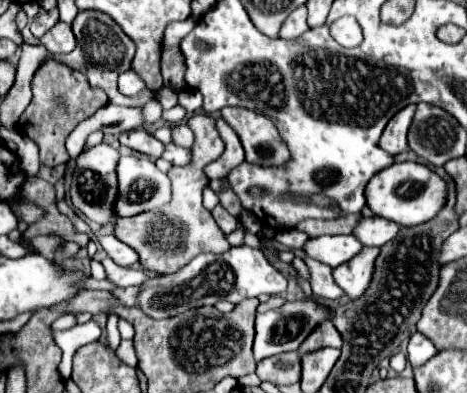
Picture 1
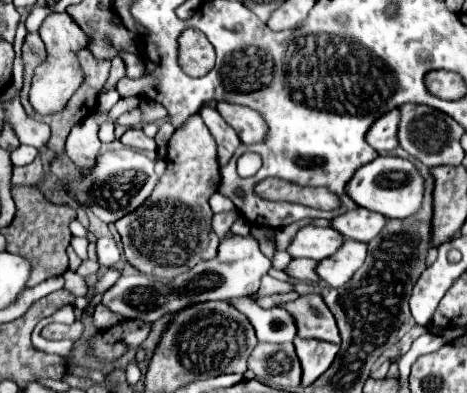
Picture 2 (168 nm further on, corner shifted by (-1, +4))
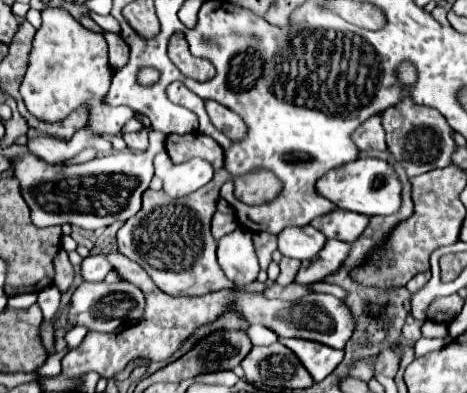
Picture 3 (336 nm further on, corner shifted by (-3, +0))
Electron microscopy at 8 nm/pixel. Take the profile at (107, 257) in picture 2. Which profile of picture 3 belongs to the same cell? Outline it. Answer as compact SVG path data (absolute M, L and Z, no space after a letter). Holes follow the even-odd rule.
M90 255L82 261L82 277L84 281L102 281L106 273L112 269L106 255Z

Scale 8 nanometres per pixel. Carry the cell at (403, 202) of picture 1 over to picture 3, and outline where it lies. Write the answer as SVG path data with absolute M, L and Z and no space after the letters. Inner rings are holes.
M356 159L348 165L328 171L318 183L318 191L336 203L340 209L362 213L362 215L392 215L400 209L400 193L402 183L396 175L394 167L382 159Z

